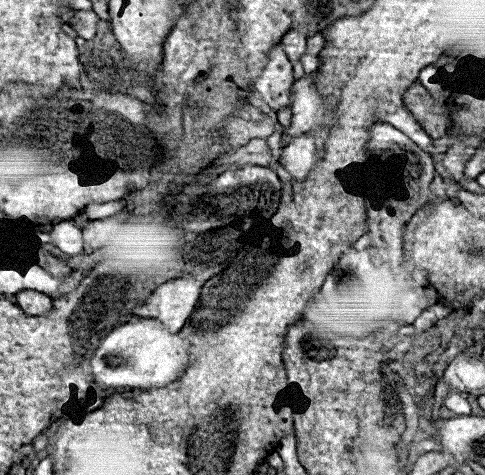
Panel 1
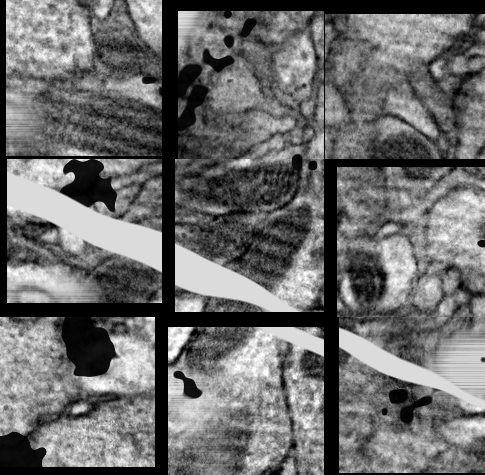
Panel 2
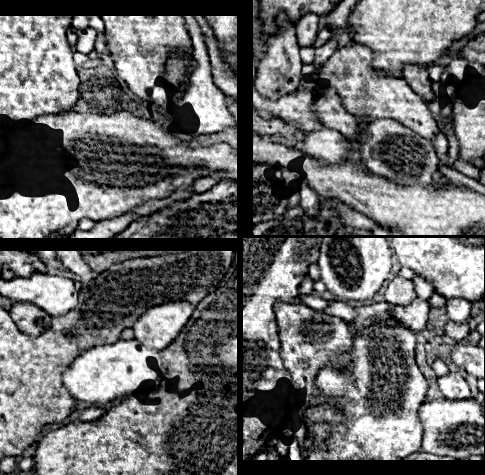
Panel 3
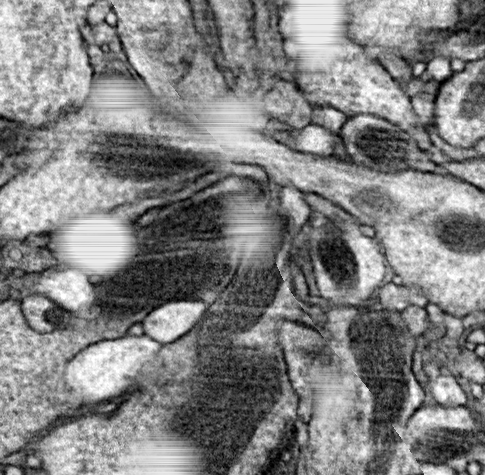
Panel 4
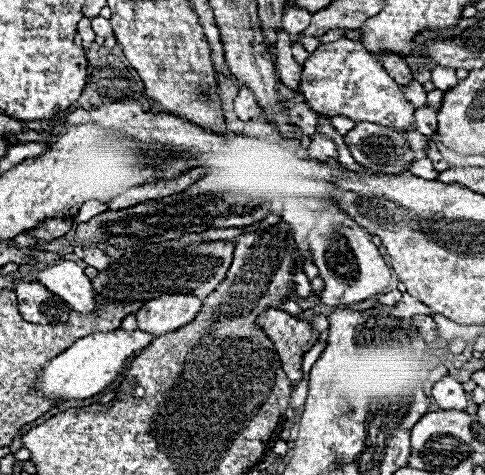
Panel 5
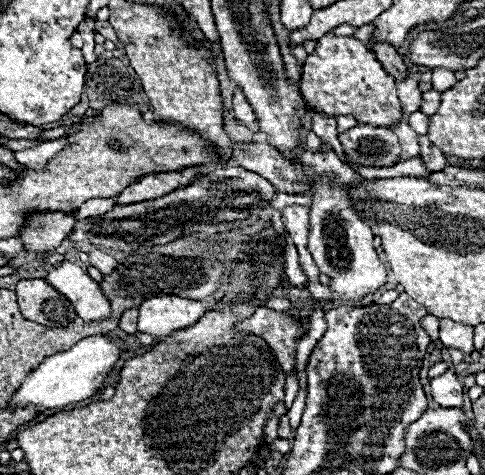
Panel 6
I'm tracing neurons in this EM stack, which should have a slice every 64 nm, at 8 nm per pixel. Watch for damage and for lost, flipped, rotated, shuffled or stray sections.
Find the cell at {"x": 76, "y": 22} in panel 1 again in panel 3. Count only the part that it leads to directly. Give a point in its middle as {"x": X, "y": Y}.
{"x": 87, "y": 42}

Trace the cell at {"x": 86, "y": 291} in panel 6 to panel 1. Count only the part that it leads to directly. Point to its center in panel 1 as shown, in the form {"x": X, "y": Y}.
{"x": 11, "y": 277}

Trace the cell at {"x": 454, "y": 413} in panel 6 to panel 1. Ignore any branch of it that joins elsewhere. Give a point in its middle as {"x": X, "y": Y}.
{"x": 468, "y": 439}

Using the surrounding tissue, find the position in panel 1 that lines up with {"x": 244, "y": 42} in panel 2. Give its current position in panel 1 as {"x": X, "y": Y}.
{"x": 219, "y": 54}

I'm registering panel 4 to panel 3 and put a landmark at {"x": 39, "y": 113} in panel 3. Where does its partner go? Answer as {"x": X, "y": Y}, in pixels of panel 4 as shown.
{"x": 51, "y": 106}

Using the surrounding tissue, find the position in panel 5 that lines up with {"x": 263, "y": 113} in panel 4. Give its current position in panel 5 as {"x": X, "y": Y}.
{"x": 269, "y": 121}

